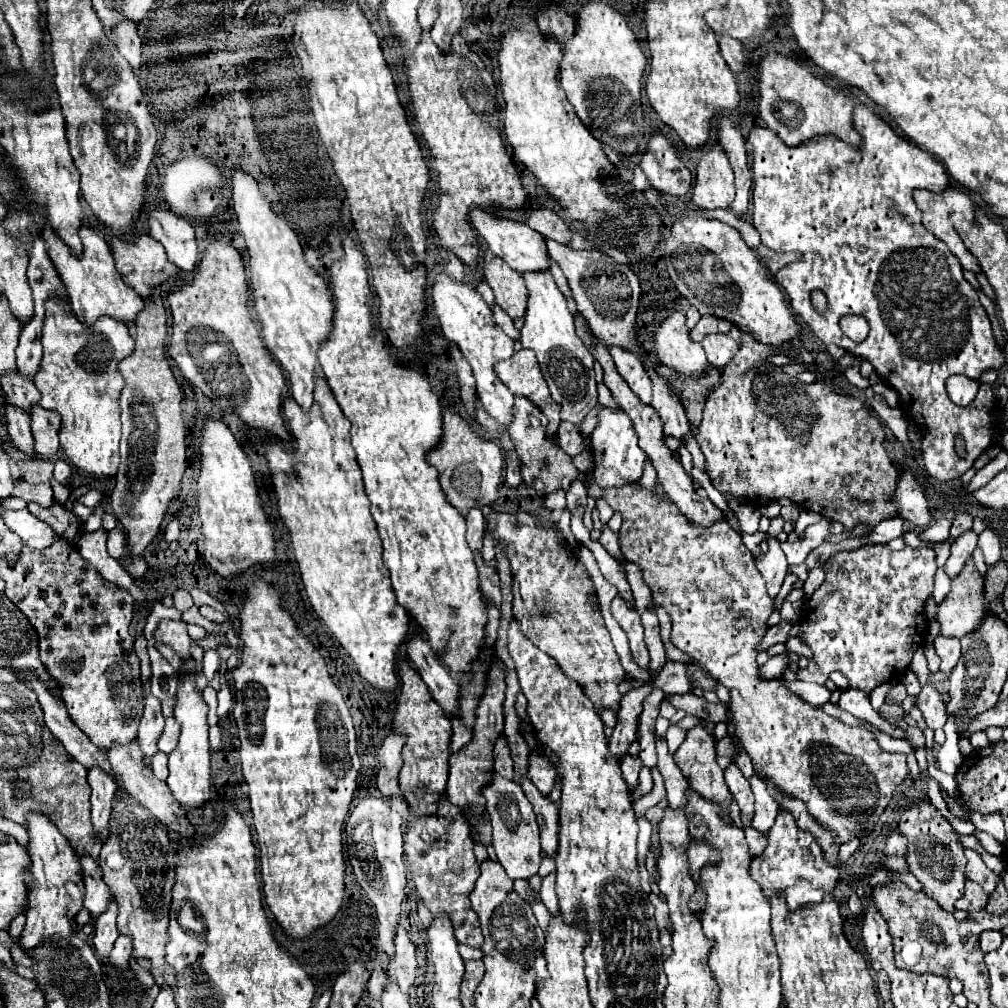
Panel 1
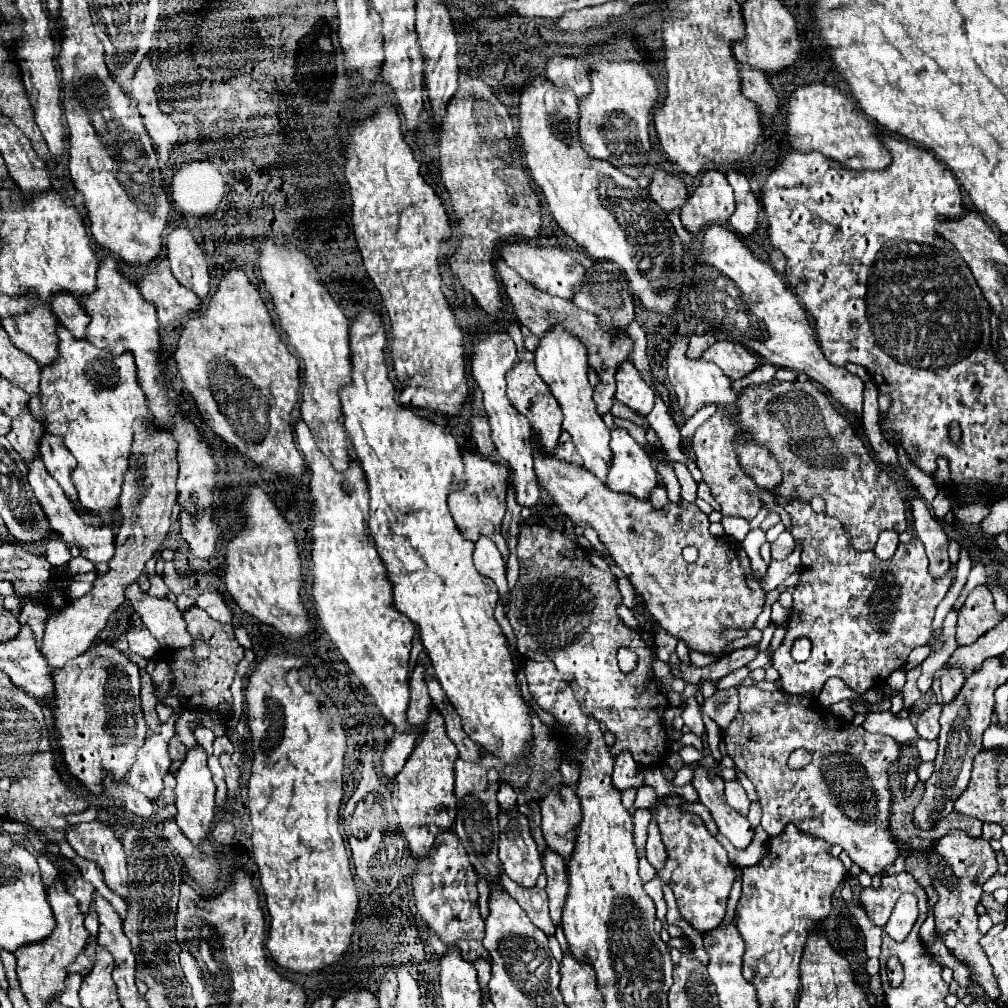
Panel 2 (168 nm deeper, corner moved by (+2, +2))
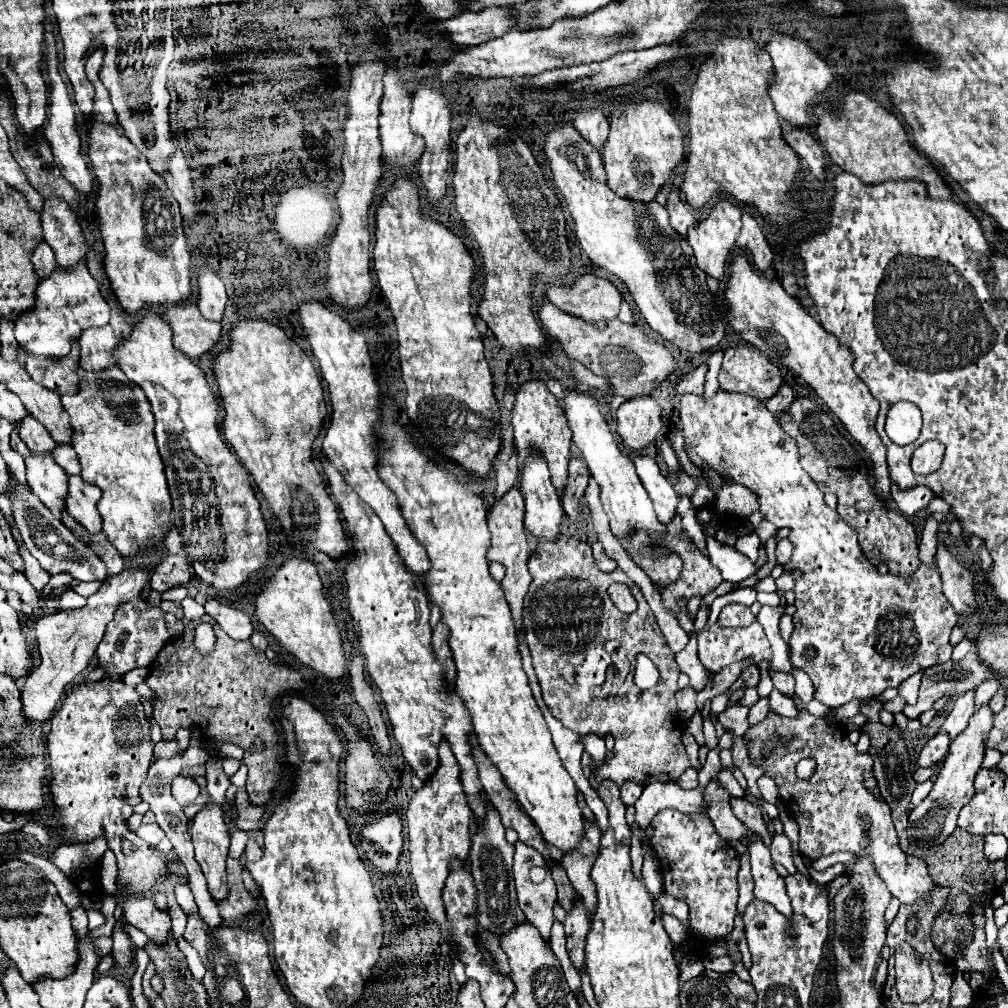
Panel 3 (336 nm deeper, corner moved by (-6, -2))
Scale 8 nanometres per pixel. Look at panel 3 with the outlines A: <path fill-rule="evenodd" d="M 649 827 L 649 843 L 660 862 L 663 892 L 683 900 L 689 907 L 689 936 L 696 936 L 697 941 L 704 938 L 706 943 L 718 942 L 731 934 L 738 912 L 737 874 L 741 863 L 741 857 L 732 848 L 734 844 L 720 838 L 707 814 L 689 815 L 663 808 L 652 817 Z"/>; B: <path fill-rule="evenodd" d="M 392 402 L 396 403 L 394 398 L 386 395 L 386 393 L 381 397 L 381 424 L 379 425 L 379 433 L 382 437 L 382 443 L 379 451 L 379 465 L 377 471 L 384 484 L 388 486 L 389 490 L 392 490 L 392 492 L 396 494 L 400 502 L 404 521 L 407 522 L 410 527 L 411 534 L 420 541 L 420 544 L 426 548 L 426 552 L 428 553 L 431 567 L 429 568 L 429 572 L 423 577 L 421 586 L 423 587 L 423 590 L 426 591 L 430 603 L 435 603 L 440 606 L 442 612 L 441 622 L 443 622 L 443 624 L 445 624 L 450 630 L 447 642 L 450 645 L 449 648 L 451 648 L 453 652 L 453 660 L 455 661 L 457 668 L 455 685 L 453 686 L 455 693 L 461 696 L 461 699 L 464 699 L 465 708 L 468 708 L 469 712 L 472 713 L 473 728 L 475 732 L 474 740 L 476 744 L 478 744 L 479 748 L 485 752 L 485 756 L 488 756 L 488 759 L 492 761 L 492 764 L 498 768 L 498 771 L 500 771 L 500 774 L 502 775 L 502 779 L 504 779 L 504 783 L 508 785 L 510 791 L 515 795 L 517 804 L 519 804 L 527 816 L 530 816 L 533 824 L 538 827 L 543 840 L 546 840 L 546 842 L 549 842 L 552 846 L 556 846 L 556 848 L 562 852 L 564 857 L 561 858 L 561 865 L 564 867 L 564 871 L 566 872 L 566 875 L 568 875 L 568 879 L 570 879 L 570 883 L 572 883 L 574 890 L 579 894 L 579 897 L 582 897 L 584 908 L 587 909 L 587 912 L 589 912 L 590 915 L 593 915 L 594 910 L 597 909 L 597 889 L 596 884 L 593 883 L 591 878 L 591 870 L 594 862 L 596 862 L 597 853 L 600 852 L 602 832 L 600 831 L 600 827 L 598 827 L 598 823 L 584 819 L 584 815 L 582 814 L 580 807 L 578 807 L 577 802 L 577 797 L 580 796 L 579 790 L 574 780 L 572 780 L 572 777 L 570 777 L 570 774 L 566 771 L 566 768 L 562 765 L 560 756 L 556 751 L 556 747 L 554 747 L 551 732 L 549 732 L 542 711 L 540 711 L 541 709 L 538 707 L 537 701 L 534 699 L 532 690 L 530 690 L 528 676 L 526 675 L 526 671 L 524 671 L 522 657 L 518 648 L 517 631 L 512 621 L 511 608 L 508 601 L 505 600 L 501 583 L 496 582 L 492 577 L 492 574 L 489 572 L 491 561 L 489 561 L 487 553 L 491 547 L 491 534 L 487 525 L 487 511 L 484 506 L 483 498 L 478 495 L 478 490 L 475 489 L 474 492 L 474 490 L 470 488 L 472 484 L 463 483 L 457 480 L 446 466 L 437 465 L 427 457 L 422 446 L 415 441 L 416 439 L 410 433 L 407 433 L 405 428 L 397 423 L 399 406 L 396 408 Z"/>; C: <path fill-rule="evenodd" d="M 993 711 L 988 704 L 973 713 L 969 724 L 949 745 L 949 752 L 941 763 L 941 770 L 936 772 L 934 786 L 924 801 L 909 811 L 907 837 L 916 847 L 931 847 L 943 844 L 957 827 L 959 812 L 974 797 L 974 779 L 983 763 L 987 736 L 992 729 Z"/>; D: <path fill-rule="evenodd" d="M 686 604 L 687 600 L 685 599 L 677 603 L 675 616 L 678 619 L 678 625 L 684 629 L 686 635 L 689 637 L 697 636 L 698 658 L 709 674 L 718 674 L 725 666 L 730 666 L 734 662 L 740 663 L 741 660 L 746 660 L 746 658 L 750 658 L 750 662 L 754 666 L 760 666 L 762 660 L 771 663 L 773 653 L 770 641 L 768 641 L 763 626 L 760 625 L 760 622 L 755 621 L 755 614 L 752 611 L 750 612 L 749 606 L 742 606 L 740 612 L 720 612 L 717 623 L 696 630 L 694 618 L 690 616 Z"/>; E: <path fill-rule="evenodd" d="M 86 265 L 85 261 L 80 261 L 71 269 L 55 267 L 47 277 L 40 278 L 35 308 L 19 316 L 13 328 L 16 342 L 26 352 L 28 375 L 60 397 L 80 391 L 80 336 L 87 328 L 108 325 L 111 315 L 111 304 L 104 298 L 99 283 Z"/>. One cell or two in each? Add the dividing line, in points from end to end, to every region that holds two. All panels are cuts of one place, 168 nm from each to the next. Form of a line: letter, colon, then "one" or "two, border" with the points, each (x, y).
A: one
B: two, border (585, 820), (584, 832), (580, 842), (564, 855)
C: one
D: two, border (755, 621), (744, 626), (722, 626), (717, 623)
E: two, border (78, 341), (76, 340), (71, 345), (71, 349), (66, 355), (59, 358), (26, 353)

